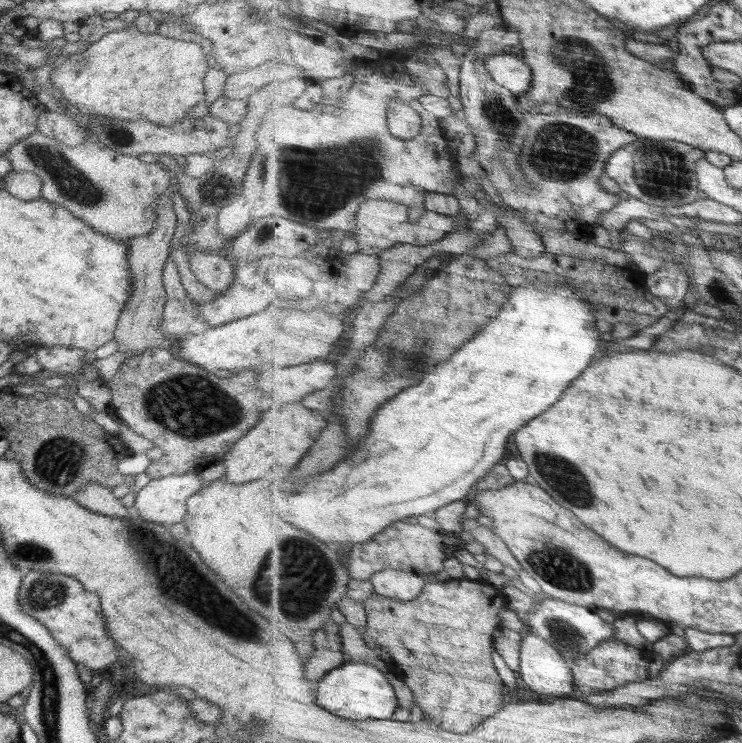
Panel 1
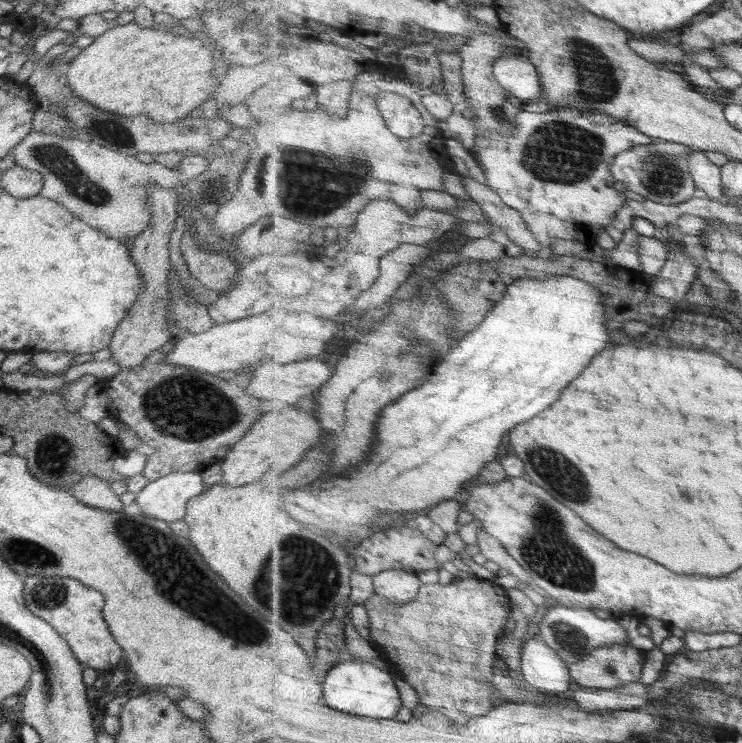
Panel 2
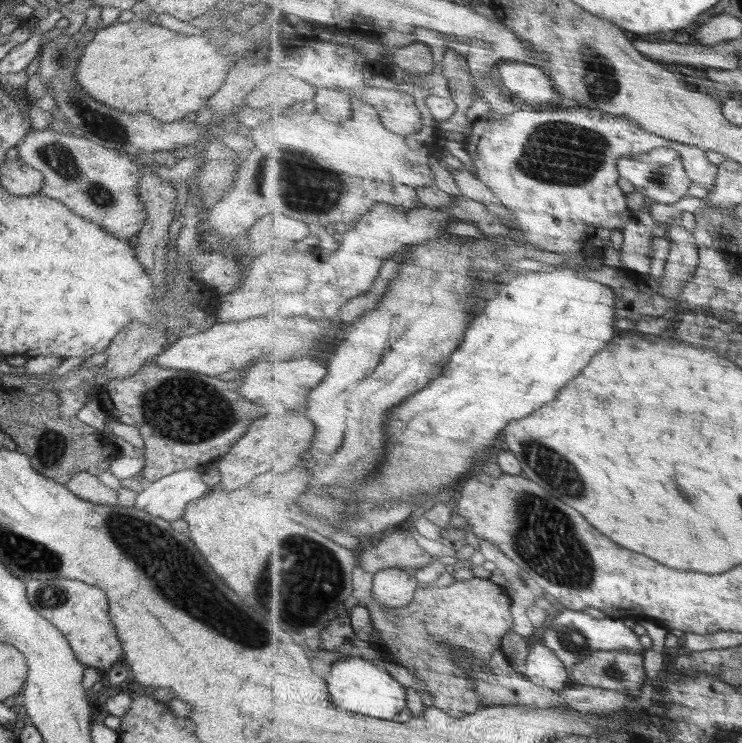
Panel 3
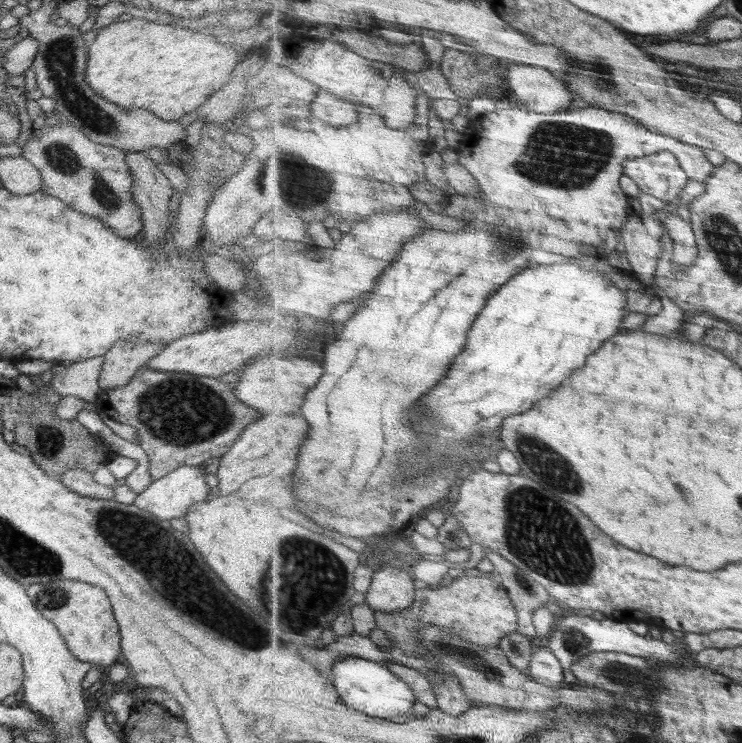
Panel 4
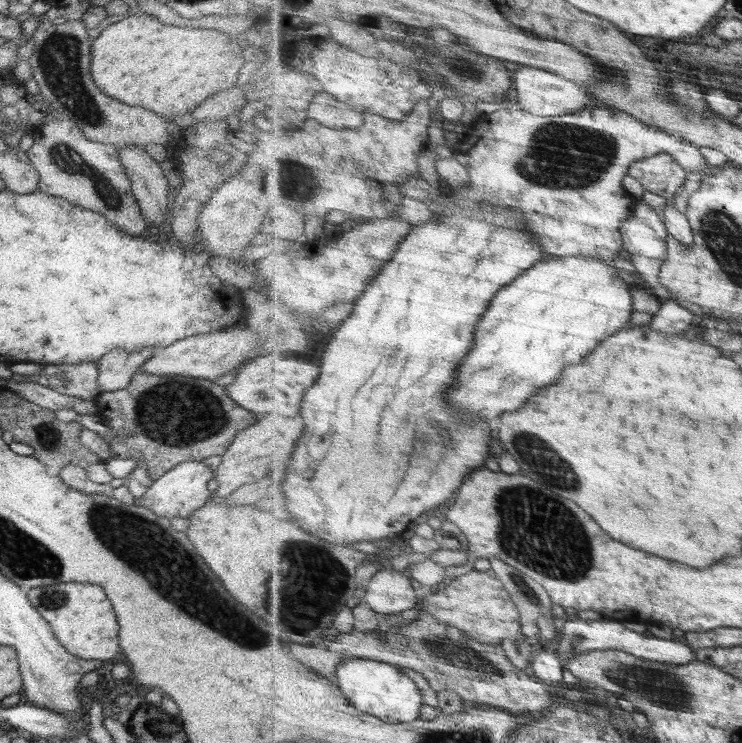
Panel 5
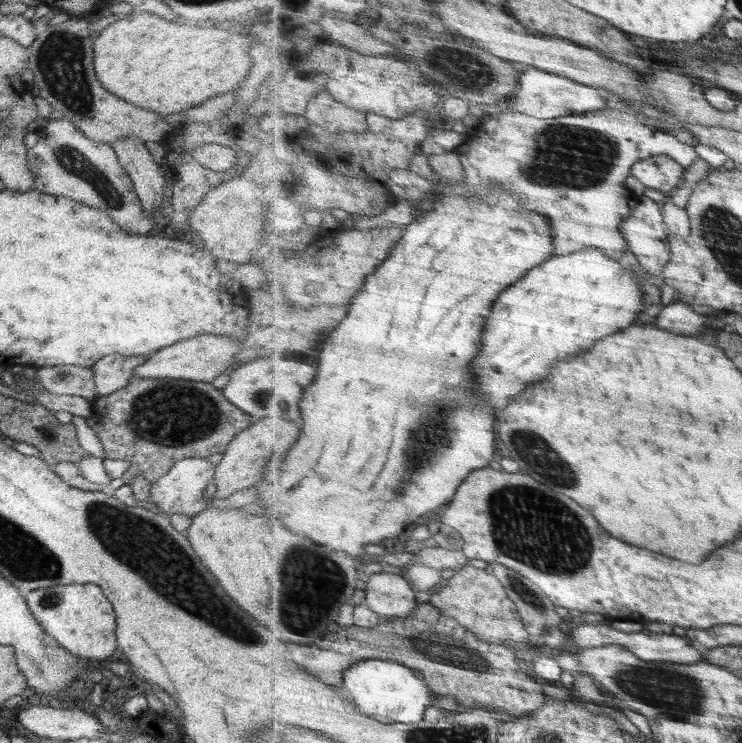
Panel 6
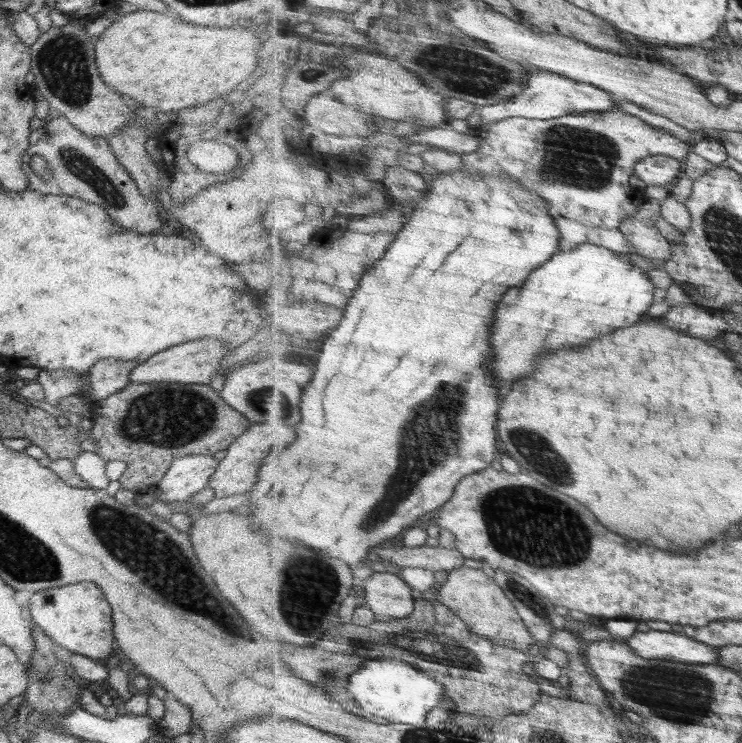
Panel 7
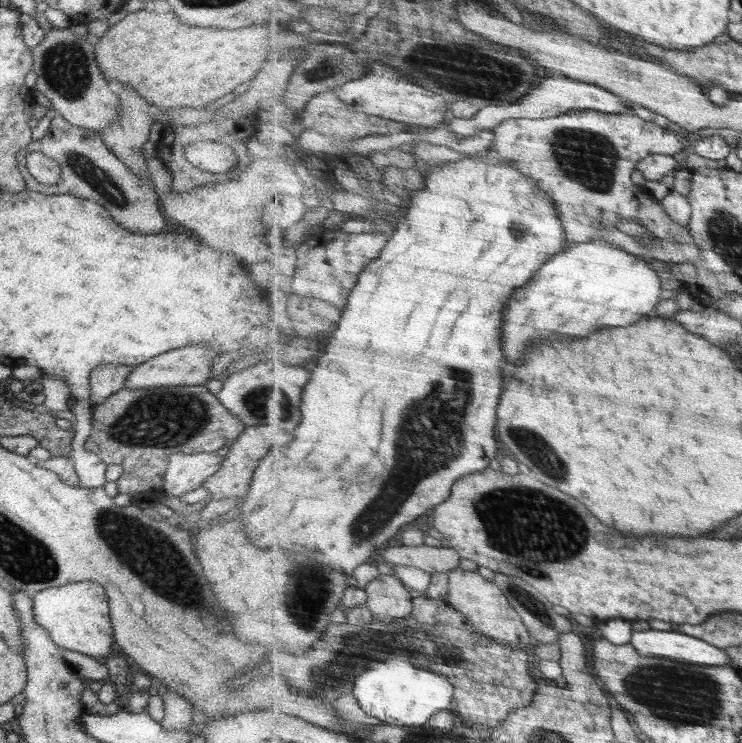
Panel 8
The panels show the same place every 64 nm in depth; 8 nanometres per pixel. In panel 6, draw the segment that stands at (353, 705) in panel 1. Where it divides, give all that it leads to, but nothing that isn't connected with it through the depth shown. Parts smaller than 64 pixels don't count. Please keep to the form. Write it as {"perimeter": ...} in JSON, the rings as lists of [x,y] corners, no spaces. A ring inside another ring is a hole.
{"perimeter":[[[372,659],[364,662],[357,662],[345,673],[344,690],[359,708],[363,708],[364,714],[370,716],[385,716],[394,720],[395,723],[416,724],[424,721],[428,708],[432,706],[432,698],[434,698],[433,686],[427,682],[425,678],[420,678],[415,672],[416,670],[409,668],[407,665],[401,664],[400,661]]]}

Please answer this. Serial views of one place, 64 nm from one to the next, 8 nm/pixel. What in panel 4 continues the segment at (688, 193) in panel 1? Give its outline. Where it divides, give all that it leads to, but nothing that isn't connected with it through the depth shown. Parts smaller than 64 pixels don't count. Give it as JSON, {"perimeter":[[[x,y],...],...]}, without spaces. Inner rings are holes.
{"perimeter":[[[663,151],[648,157],[633,159],[627,163],[626,175],[631,177],[640,187],[641,193],[649,194],[674,206],[683,196],[689,176],[679,162],[678,156],[671,151]]]}

